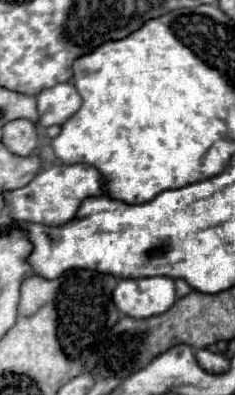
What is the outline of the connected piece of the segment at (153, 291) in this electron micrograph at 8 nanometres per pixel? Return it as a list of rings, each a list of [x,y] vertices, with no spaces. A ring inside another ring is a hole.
[[[144,277],[122,279],[112,291],[114,305],[130,317],[144,319],[168,311],[176,301],[176,279]]]

